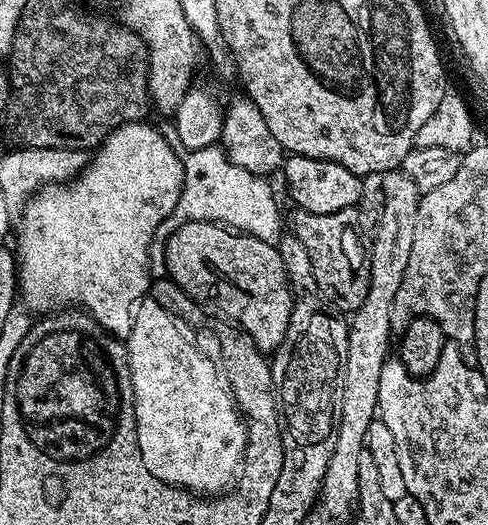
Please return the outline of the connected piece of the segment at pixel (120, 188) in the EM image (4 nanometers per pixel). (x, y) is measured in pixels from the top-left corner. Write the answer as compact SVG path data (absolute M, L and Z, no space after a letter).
M128 121L115 128L103 144L107 146L107 151L100 151L103 159L99 159L99 167L95 167L95 175L91 175L91 183L83 187L83 191L75 191L67 203L55 203L55 207L47 207L35 223L31 223L31 231L27 231L27 243L22 243L17 251L27 251L27 287L43 287L43 291L55 291L55 295L63 295L63 300L68 305L82 305L94 316L102 330L116 336L125 337L131 331L131 321L136 307L143 302L145 292L153 283L151 275L151 242L159 235L159 226L165 217L175 214L175 205L179 200L179 193L183 188L183 161L170 145L163 140L163 135L159 131L154 131L147 121Z

